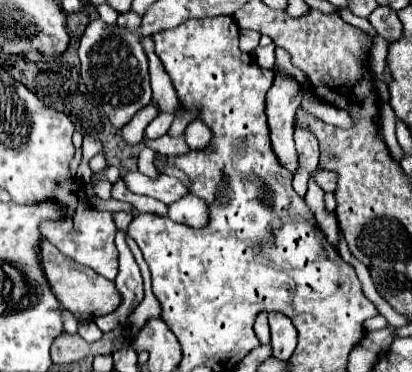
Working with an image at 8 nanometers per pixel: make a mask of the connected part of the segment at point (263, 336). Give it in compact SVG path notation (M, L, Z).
M261 312L255 320L255 334L261 344L269 344L269 324L267 324L267 312Z

